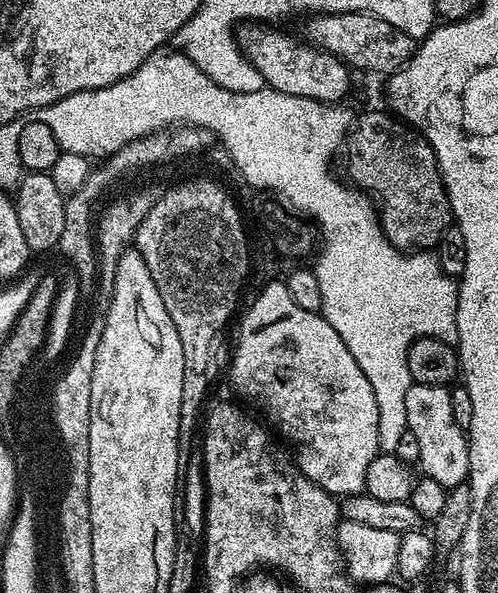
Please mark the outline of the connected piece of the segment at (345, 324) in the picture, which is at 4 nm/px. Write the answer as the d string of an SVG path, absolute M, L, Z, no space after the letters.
M159 51L153 57L143 63L140 67L136 67L136 71L132 71L132 75L128 75L124 79L120 79L116 83L112 83L108 87L100 87L92 91L76 91L76 95L68 95L64 99L60 99L56 103L52 103L46 109L37 110L36 117L46 123L52 129L52 133L56 137L56 143L59 145L63 153L75 153L87 159L103 159L109 157L111 153L120 150L125 144L131 141L140 139L141 136L148 136L149 133L154 133L160 129L167 129L170 126L191 125L200 128L208 128L220 138L221 144L228 151L232 151L234 157L242 164L242 169L249 174L250 180L258 182L260 185L275 185L278 189L285 190L293 201L297 202L297 206L302 209L310 210L316 215L316 222L320 228L321 236L324 241L330 244L330 249L323 248L316 258L316 264L313 266L316 279L320 279L320 295L322 299L321 314L326 318L326 322L331 325L336 331L336 335L340 335L340 339L344 339L344 347L348 347L348 351L352 351L352 359L356 359L356 363L360 363L360 371L364 371L364 379L368 379L368 383L372 383L372 392L376 394L376 411L380 415L380 431L378 432L378 447L383 453L397 453L400 438L406 434L408 423L408 411L404 411L404 398L408 395L408 387L412 384L410 380L410 372L408 371L408 351L410 344L418 337L438 337L441 341L451 343L457 342L458 332L456 331L456 307L458 306L458 281L453 277L446 276L446 272L442 270L442 265L438 262L437 256L430 251L403 251L393 245L386 238L386 233L382 230L379 210L376 208L375 202L371 200L367 194L363 193L357 187L351 187L349 184L337 181L330 174L330 160L334 157L334 152L343 148L344 142L348 136L348 130L352 125L352 117L342 110L343 106L338 103L327 103L325 101L317 101L316 99L308 99L307 97L297 97L296 95L284 95L280 91L269 87L256 91L255 93L237 93L236 91L224 91L224 87L220 87L216 83L212 83L212 79L208 79L208 75L204 75L204 71L200 71L200 67L196 67L196 63L192 63L192 59L188 59L183 53L177 51Z

